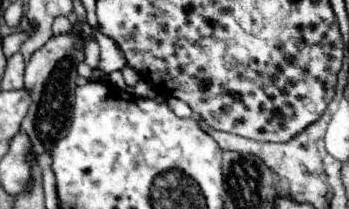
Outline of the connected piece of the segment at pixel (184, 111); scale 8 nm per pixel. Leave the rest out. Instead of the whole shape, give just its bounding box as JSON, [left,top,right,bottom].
[167,98,193,118]

